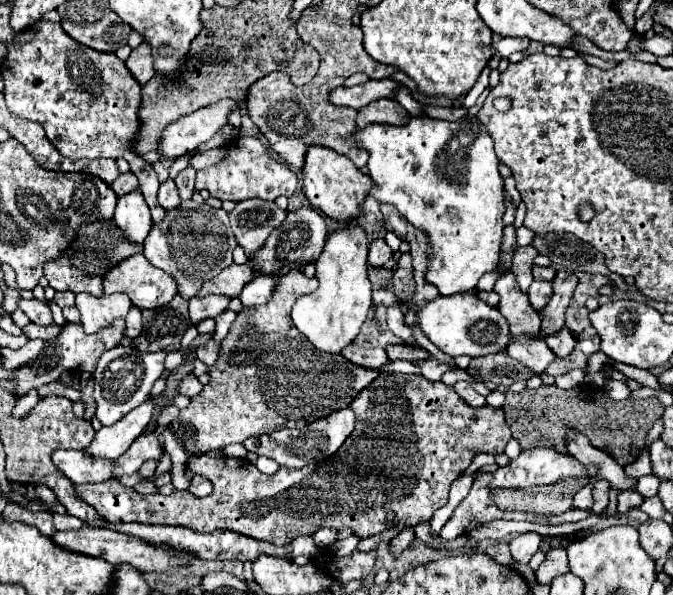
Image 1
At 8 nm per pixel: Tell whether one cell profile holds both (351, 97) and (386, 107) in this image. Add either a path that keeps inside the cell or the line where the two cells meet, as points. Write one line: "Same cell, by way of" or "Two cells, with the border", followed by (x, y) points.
Two cells, with the border (357, 111), (360, 110), (363, 106), (370, 105), (371, 102), (374, 102), (379, 98), (394, 98)

